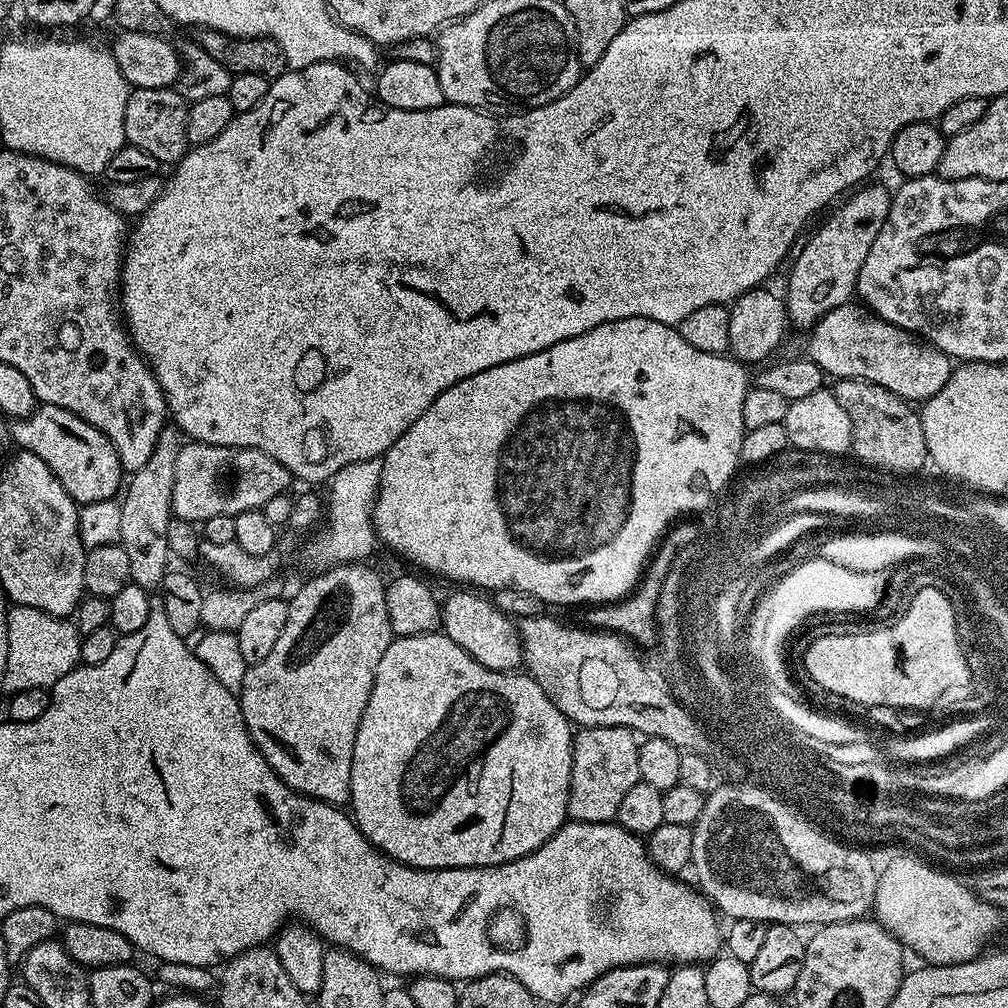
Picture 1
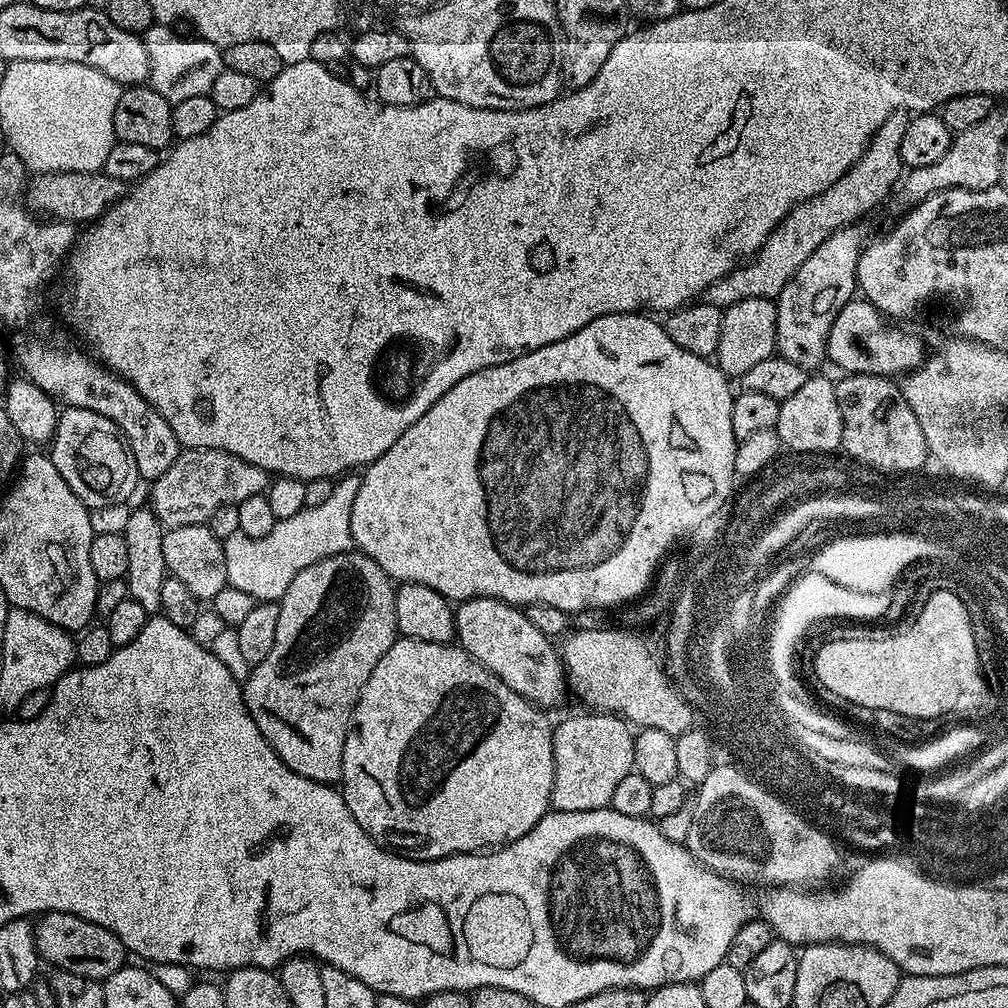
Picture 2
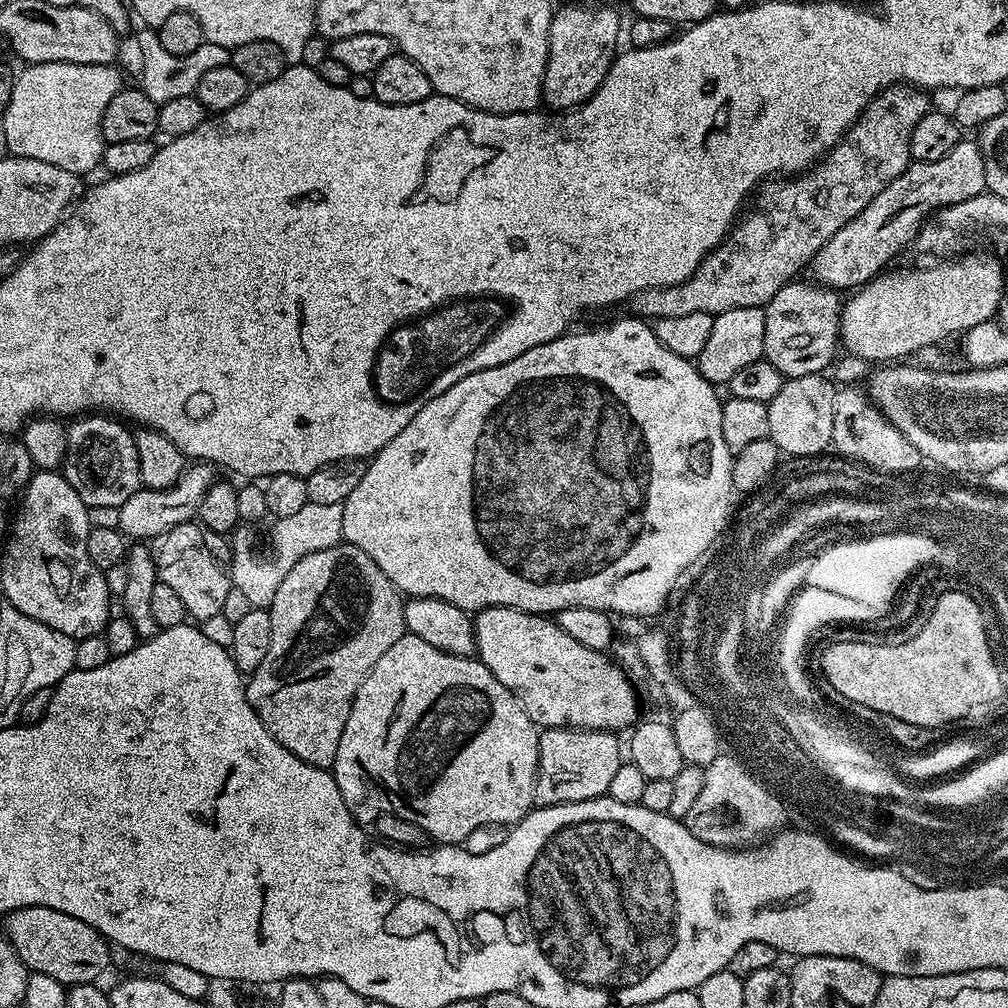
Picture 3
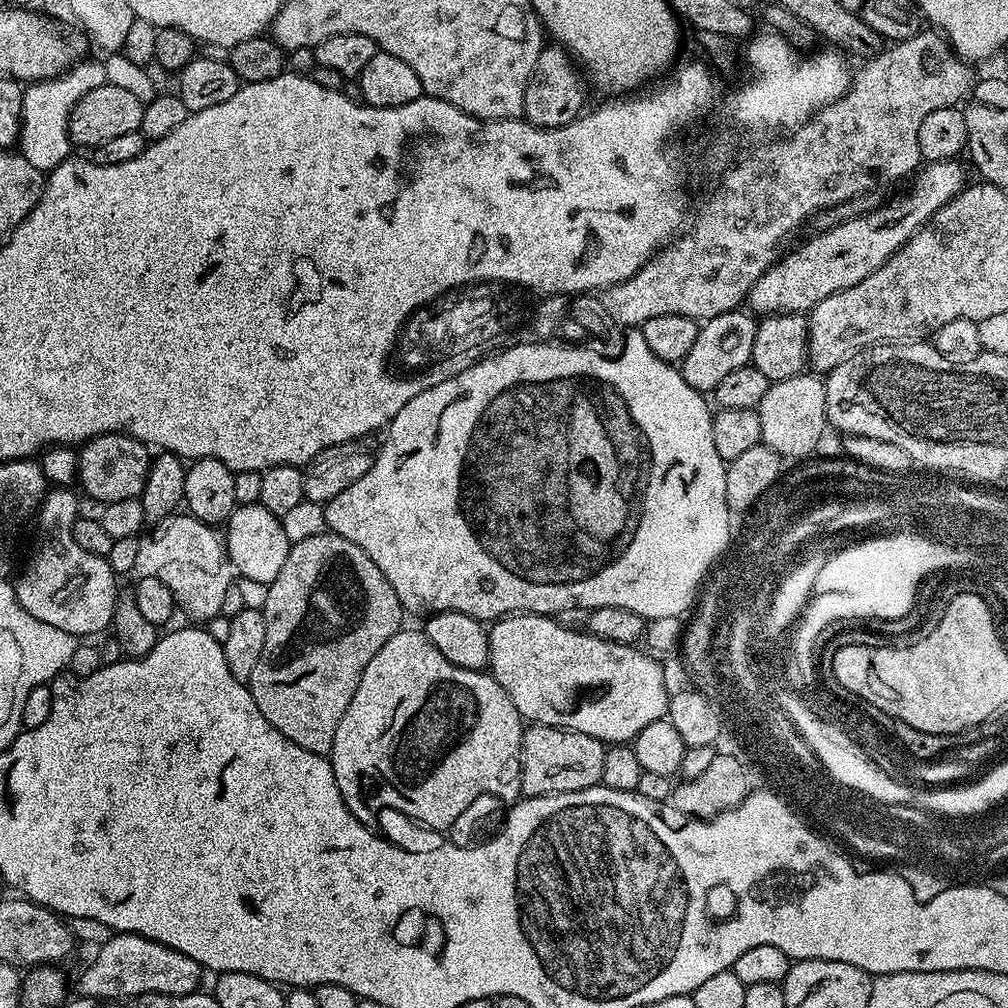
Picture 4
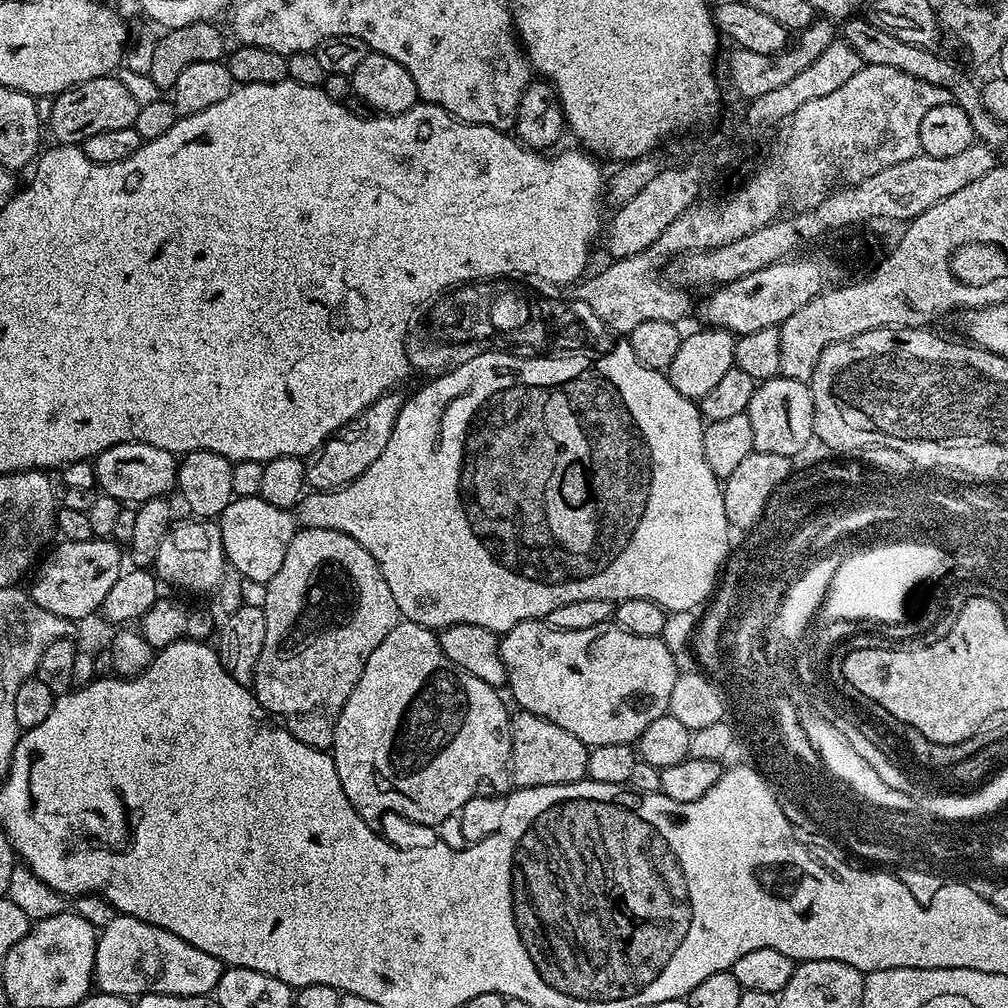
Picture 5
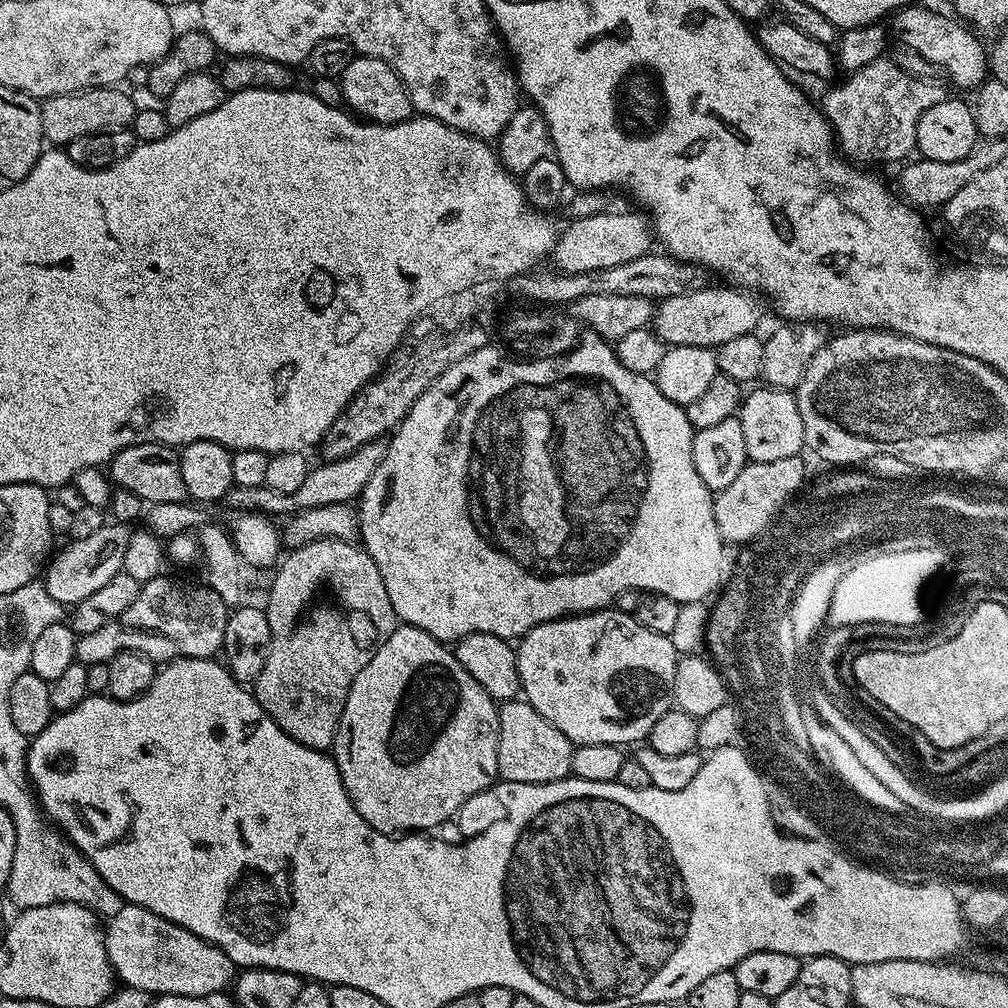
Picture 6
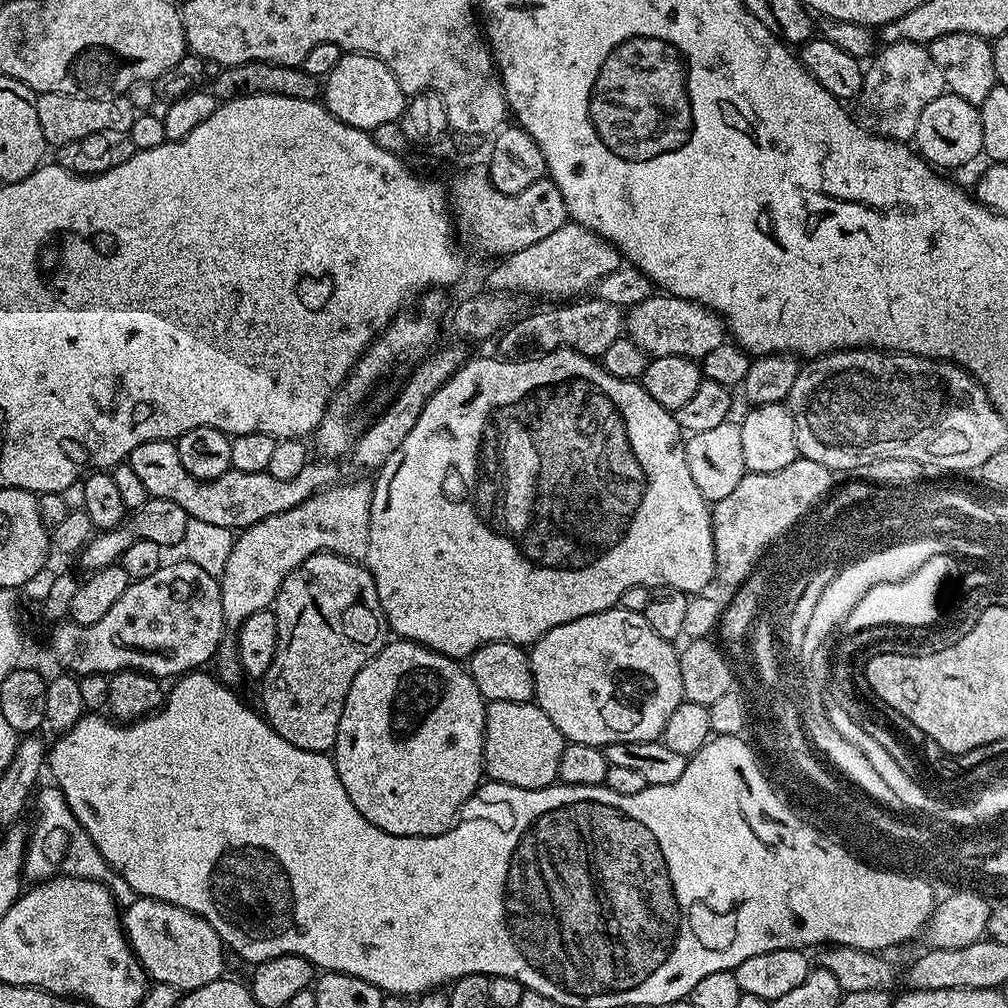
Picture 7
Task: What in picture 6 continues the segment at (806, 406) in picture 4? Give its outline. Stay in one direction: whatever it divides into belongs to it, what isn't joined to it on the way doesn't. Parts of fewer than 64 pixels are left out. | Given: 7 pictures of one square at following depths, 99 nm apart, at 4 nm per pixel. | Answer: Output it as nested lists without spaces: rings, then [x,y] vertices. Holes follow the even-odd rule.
[[[756,387],[751,389],[753,392],[749,396],[747,393],[743,397],[738,413],[742,422],[742,434],[746,437],[746,454],[749,461],[779,462],[782,458],[800,456],[805,443],[802,414],[798,414],[795,395],[786,388]]]

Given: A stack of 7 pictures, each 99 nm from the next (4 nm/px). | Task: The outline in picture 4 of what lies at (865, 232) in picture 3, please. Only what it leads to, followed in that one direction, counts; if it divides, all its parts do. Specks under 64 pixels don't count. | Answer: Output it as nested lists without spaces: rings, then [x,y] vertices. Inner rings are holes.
[[[959,159],[933,160],[925,163],[911,177],[912,185],[905,190],[904,196],[890,201],[889,204],[888,201],[881,203],[880,207],[875,208],[872,212],[863,212],[861,216],[855,216],[852,220],[812,234],[816,236],[810,237],[805,244],[798,245],[789,256],[788,253],[781,255],[775,264],[769,266],[766,274],[762,274],[762,278],[758,278],[758,282],[754,282],[746,301],[747,307],[760,318],[775,316],[781,312],[807,314],[811,312],[815,304],[822,302],[822,298],[830,298],[830,294],[838,294],[842,290],[862,282],[862,278],[874,274],[874,270],[878,270],[878,266],[886,263],[939,208],[946,206],[946,202],[953,200],[963,190],[966,186],[966,179],[964,180],[964,168],[960,163]]]

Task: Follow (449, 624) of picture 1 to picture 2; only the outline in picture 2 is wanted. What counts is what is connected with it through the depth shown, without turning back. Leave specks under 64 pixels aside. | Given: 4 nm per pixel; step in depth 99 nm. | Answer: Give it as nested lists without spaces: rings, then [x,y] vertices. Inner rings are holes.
[[[474,598],[463,601],[455,609],[455,614],[459,647],[499,680],[506,682],[510,690],[545,710],[551,710],[563,698],[564,692],[566,696],[564,662],[557,645],[542,634],[542,630],[536,629],[517,605],[494,598]]]

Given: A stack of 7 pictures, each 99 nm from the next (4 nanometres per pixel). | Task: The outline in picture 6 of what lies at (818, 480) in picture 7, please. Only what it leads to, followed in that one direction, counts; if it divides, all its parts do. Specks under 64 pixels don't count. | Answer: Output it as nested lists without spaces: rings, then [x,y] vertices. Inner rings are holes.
[[[800,456],[782,458],[779,462],[749,462],[745,464],[742,474],[726,486],[726,490],[715,493],[712,505],[714,506],[714,522],[718,522],[720,537],[726,542],[748,539],[754,532],[759,532],[768,519],[778,516],[784,505],[805,487],[804,464]]]

